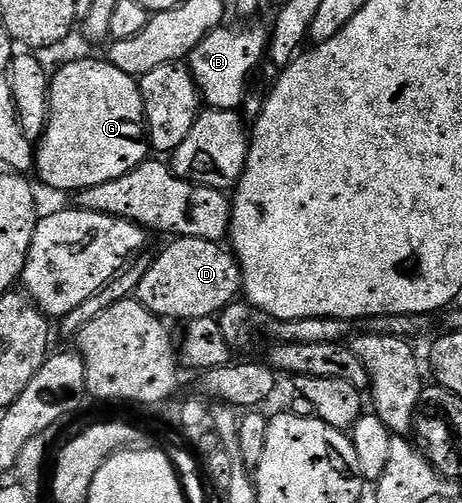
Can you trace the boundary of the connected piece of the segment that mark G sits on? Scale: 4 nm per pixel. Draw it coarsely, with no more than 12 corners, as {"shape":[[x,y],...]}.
{"shape":[[109,59],[50,77],[36,173],[77,194],[151,155],[139,81]]}

